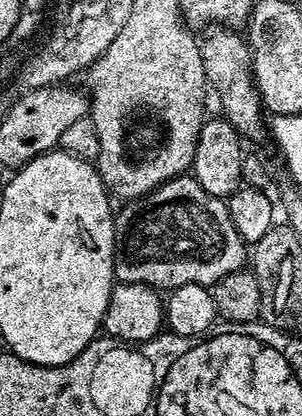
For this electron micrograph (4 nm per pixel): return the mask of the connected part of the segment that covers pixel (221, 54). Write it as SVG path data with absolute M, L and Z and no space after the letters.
M213 27L209 34L200 38L201 58L205 68L205 79L210 86L217 88L221 96L221 109L224 120L231 124L241 134L242 138L257 137L267 129L266 118L261 118L263 106L261 96L253 83L253 57L249 54L249 43L241 37L236 28Z

